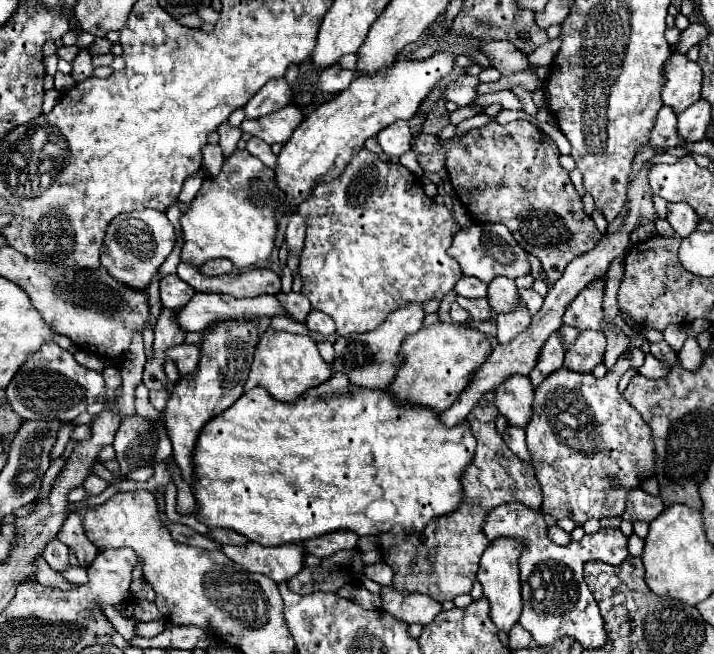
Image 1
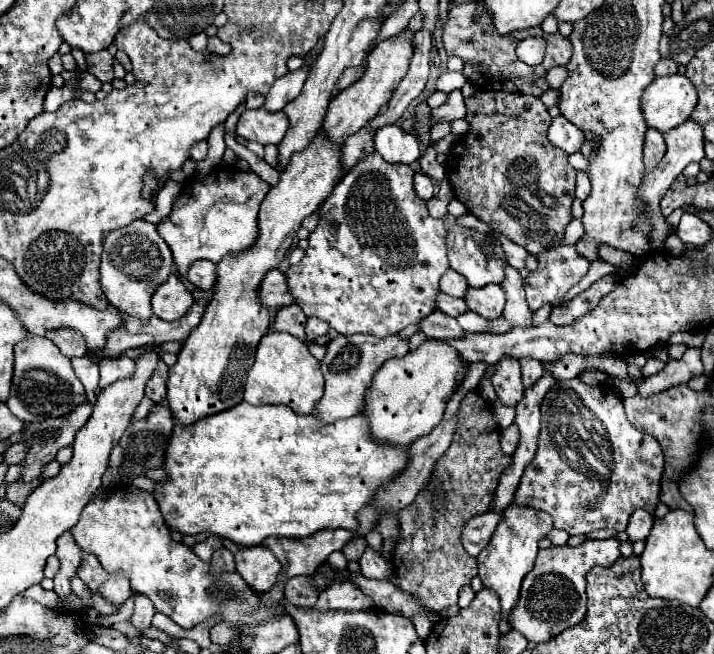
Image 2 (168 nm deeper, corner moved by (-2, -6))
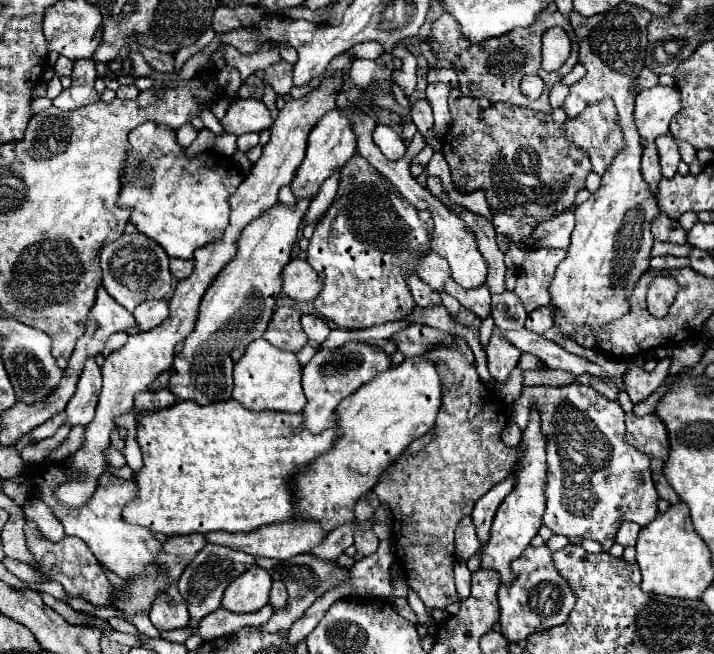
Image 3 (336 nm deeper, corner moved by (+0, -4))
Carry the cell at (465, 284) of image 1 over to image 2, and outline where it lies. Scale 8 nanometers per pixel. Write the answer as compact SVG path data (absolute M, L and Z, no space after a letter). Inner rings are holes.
M447 269L447 273L445 273L445 275L441 277L441 281L439 281L439 287L441 287L443 293L447 293L447 295L451 295L451 297L463 297L465 291L469 289L467 279L461 277L461 275L459 275L457 271L453 271L453 269Z

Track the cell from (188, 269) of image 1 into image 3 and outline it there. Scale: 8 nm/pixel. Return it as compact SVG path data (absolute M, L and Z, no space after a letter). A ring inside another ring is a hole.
M293 259L283 269L281 293L293 301L313 301L321 291L321 275L309 267L307 261Z

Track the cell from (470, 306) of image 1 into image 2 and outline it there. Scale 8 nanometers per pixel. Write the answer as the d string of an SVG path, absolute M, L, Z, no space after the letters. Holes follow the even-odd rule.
M441 293L441 295L439 295L439 299L437 299L437 309L439 309L439 311L443 311L445 315L457 317L457 315L461 315L461 313L465 313L465 311L467 311L467 305L463 303L463 299L449 297L449 295Z

